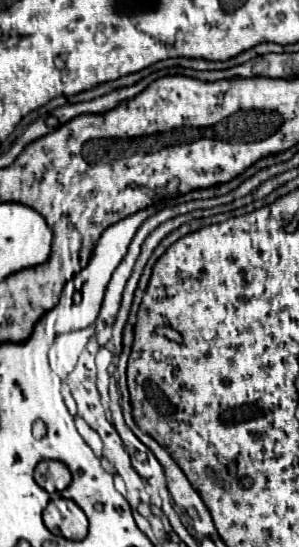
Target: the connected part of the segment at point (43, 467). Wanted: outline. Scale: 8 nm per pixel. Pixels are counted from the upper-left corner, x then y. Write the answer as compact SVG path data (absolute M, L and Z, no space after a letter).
M41 461L35 467L34 479L48 493L61 493L71 483L71 473L61 461Z

